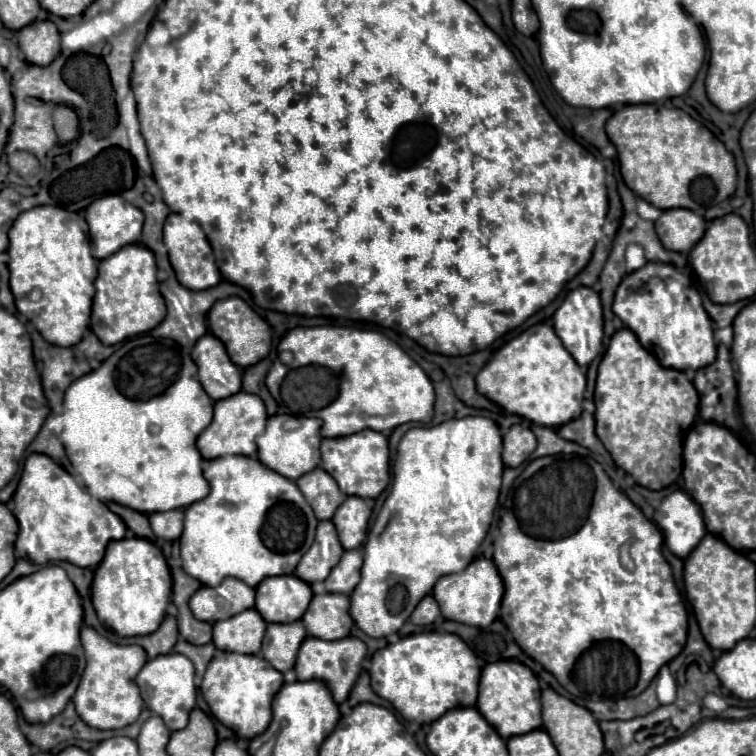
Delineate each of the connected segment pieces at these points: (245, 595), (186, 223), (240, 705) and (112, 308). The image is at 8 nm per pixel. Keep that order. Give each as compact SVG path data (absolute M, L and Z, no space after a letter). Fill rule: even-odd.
M225 578L219 586L201 586L189 600L189 608L197 620L217 622L255 605L255 589L237 578Z
M169 214L165 220L165 228L163 228L163 240L169 250L169 260L171 260L175 274L177 274L177 280L185 288L207 290L207 288L217 286L221 282L221 274L215 264L213 250L205 238L205 232L201 230L201 226L197 222L191 222L191 220L183 218L181 214Z
M217 652L207 666L201 682L201 694L207 700L211 714L231 728L237 736L251 740L265 732L271 720L271 700L283 684L283 674L277 672L265 658L237 652Z
M129 244L99 262L99 274L95 280L95 298L91 314L91 330L105 344L117 344L129 336L153 330L165 318L165 300L159 292L155 278L155 256L141 244Z

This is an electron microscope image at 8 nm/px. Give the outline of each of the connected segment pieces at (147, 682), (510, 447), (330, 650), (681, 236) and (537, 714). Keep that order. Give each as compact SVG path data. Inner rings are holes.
M171 652L165 656L157 656L153 660L147 660L147 664L137 674L135 682L141 688L141 696L145 704L165 720L169 730L185 728L185 724L189 722L189 712L195 708L195 698L197 698L195 668L187 656Z
M521 424L511 426L509 432L503 436L503 462L509 468L523 464L529 454L535 450L535 434Z
M307 636L299 648L299 656L297 656L297 664L295 664L295 672L299 680L309 680L309 676L321 676L321 680L325 680L329 684L329 690L333 692L333 700L337 700L337 704L341 704L343 700L347 700L359 672L361 672L361 660L367 654L367 646L363 640L347 636L341 640L321 640L321 638L313 638Z
M671 208L655 222L655 230L667 250L687 254L705 234L705 220L687 208Z
M499 660L487 664L481 672L477 710L493 724L501 738L519 736L541 728L541 702L539 702L539 682L535 674L521 662Z

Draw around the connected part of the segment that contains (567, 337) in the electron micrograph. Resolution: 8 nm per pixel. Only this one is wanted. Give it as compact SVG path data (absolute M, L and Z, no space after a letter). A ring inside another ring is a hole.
M579 286L567 294L559 310L553 314L553 328L561 338L565 350L577 360L581 368L587 368L593 358L601 354L601 340L603 340L603 308L601 298L593 288Z

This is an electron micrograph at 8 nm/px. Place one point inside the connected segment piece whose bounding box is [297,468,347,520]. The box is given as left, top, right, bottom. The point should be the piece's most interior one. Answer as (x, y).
(318, 487)

